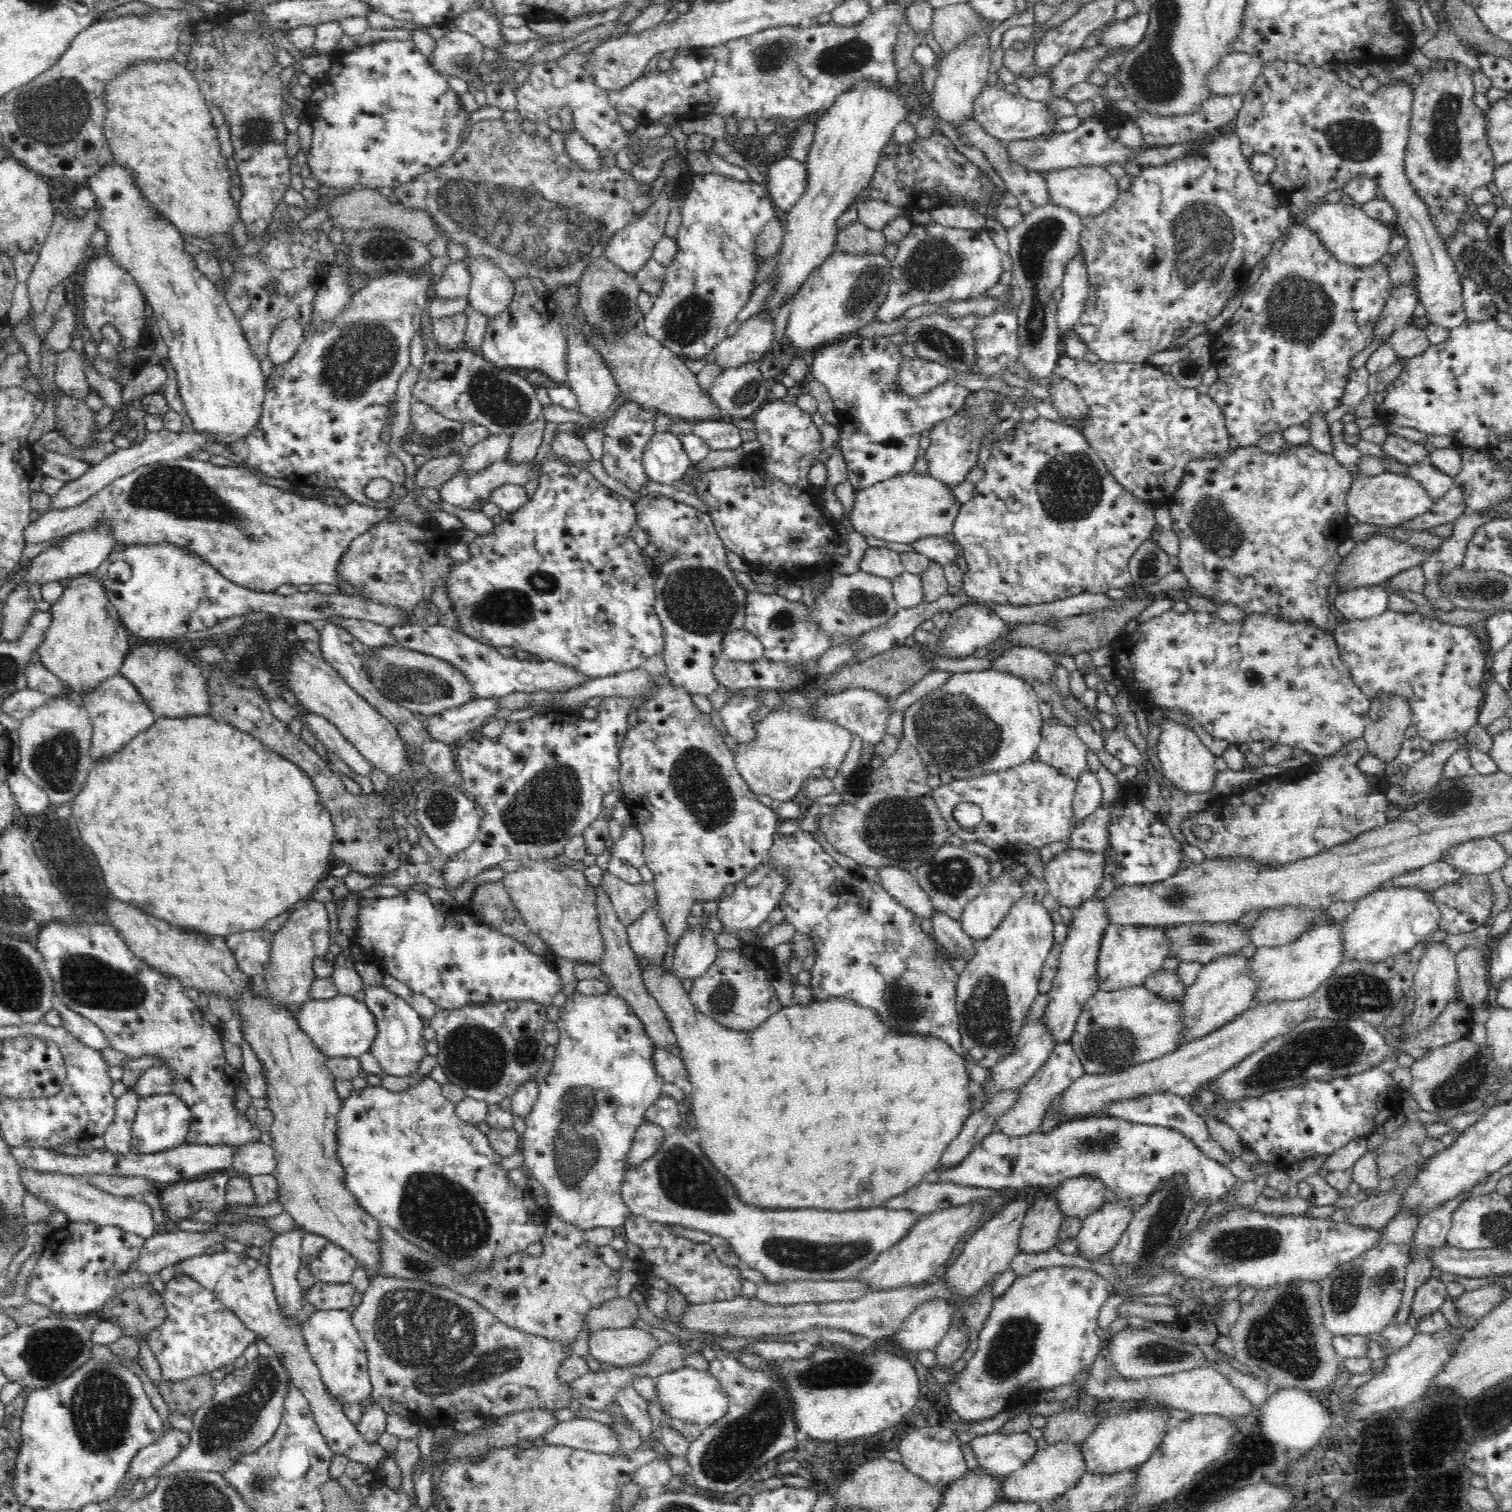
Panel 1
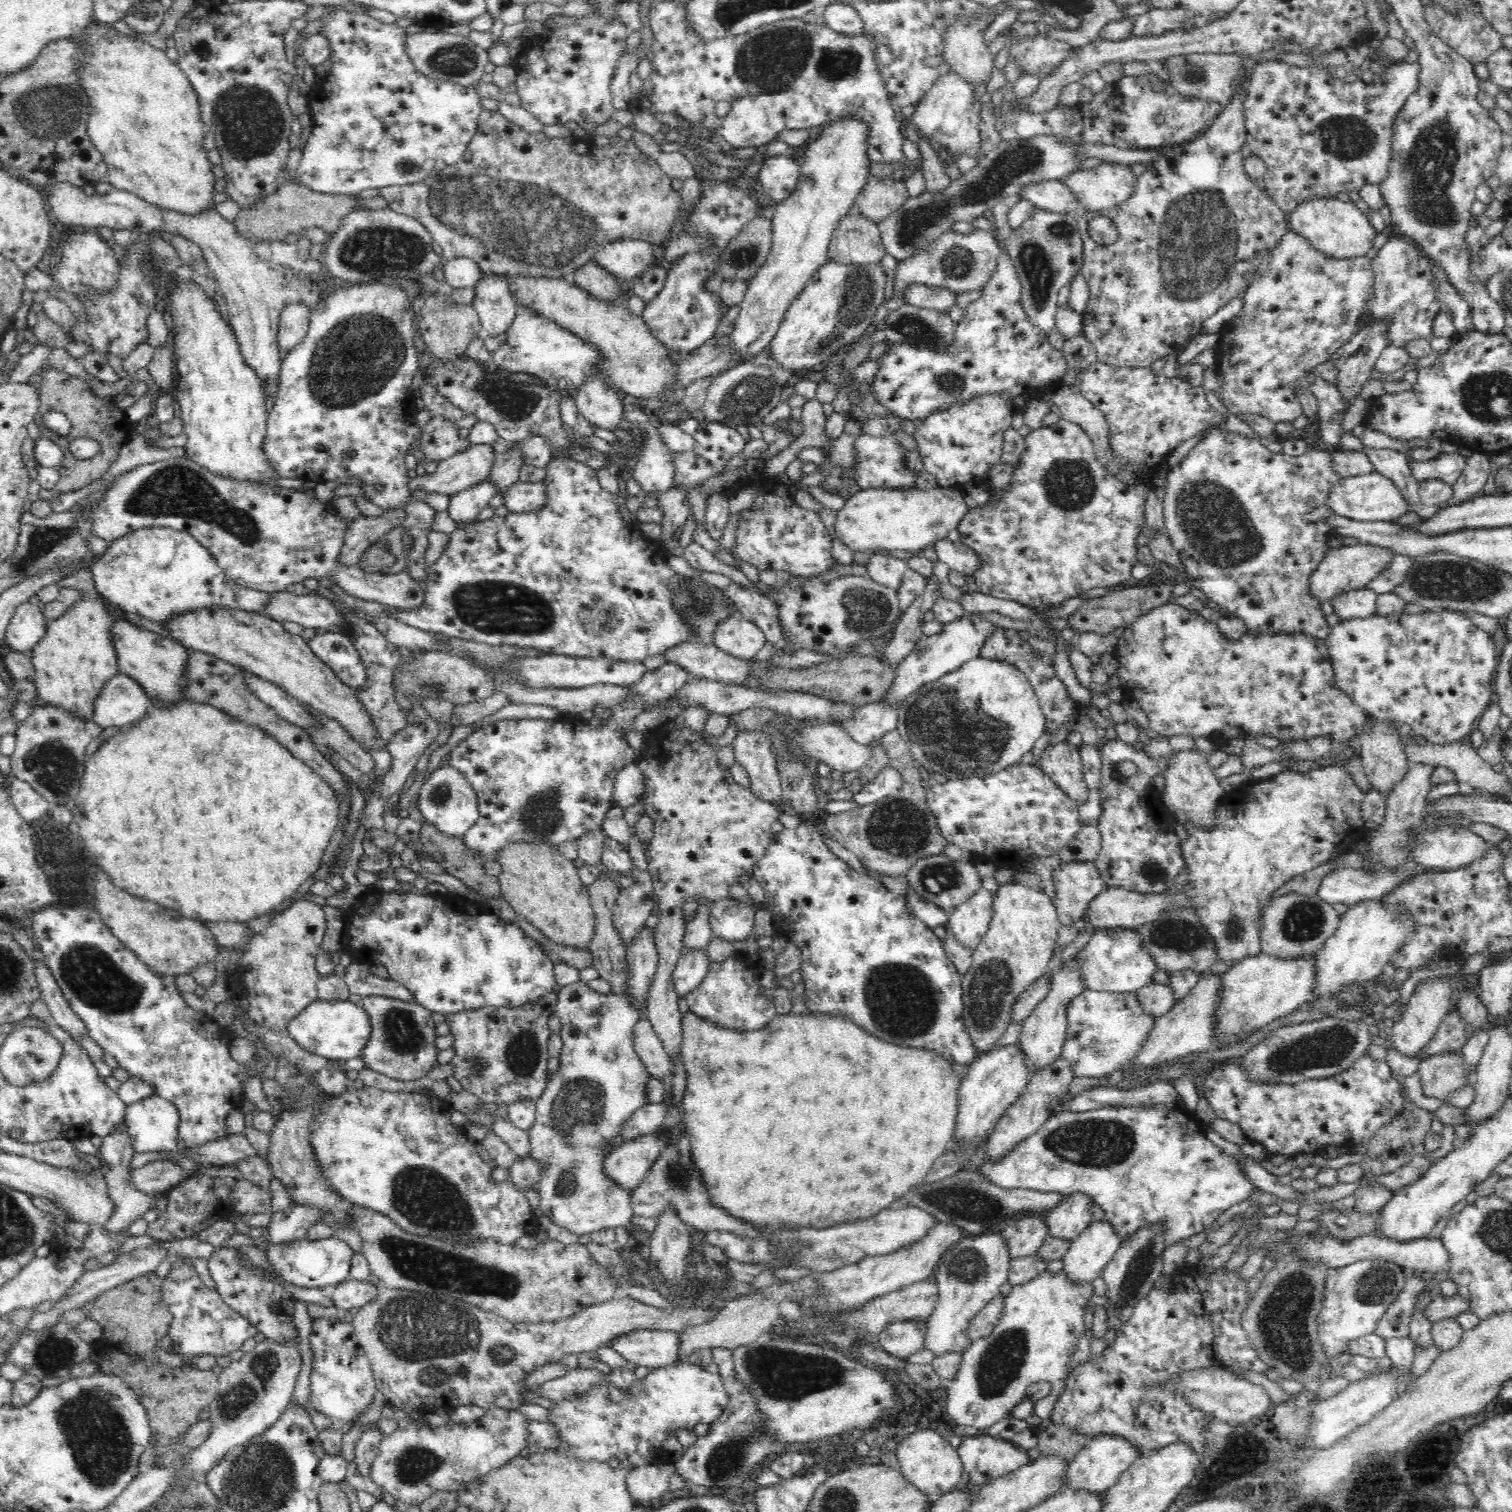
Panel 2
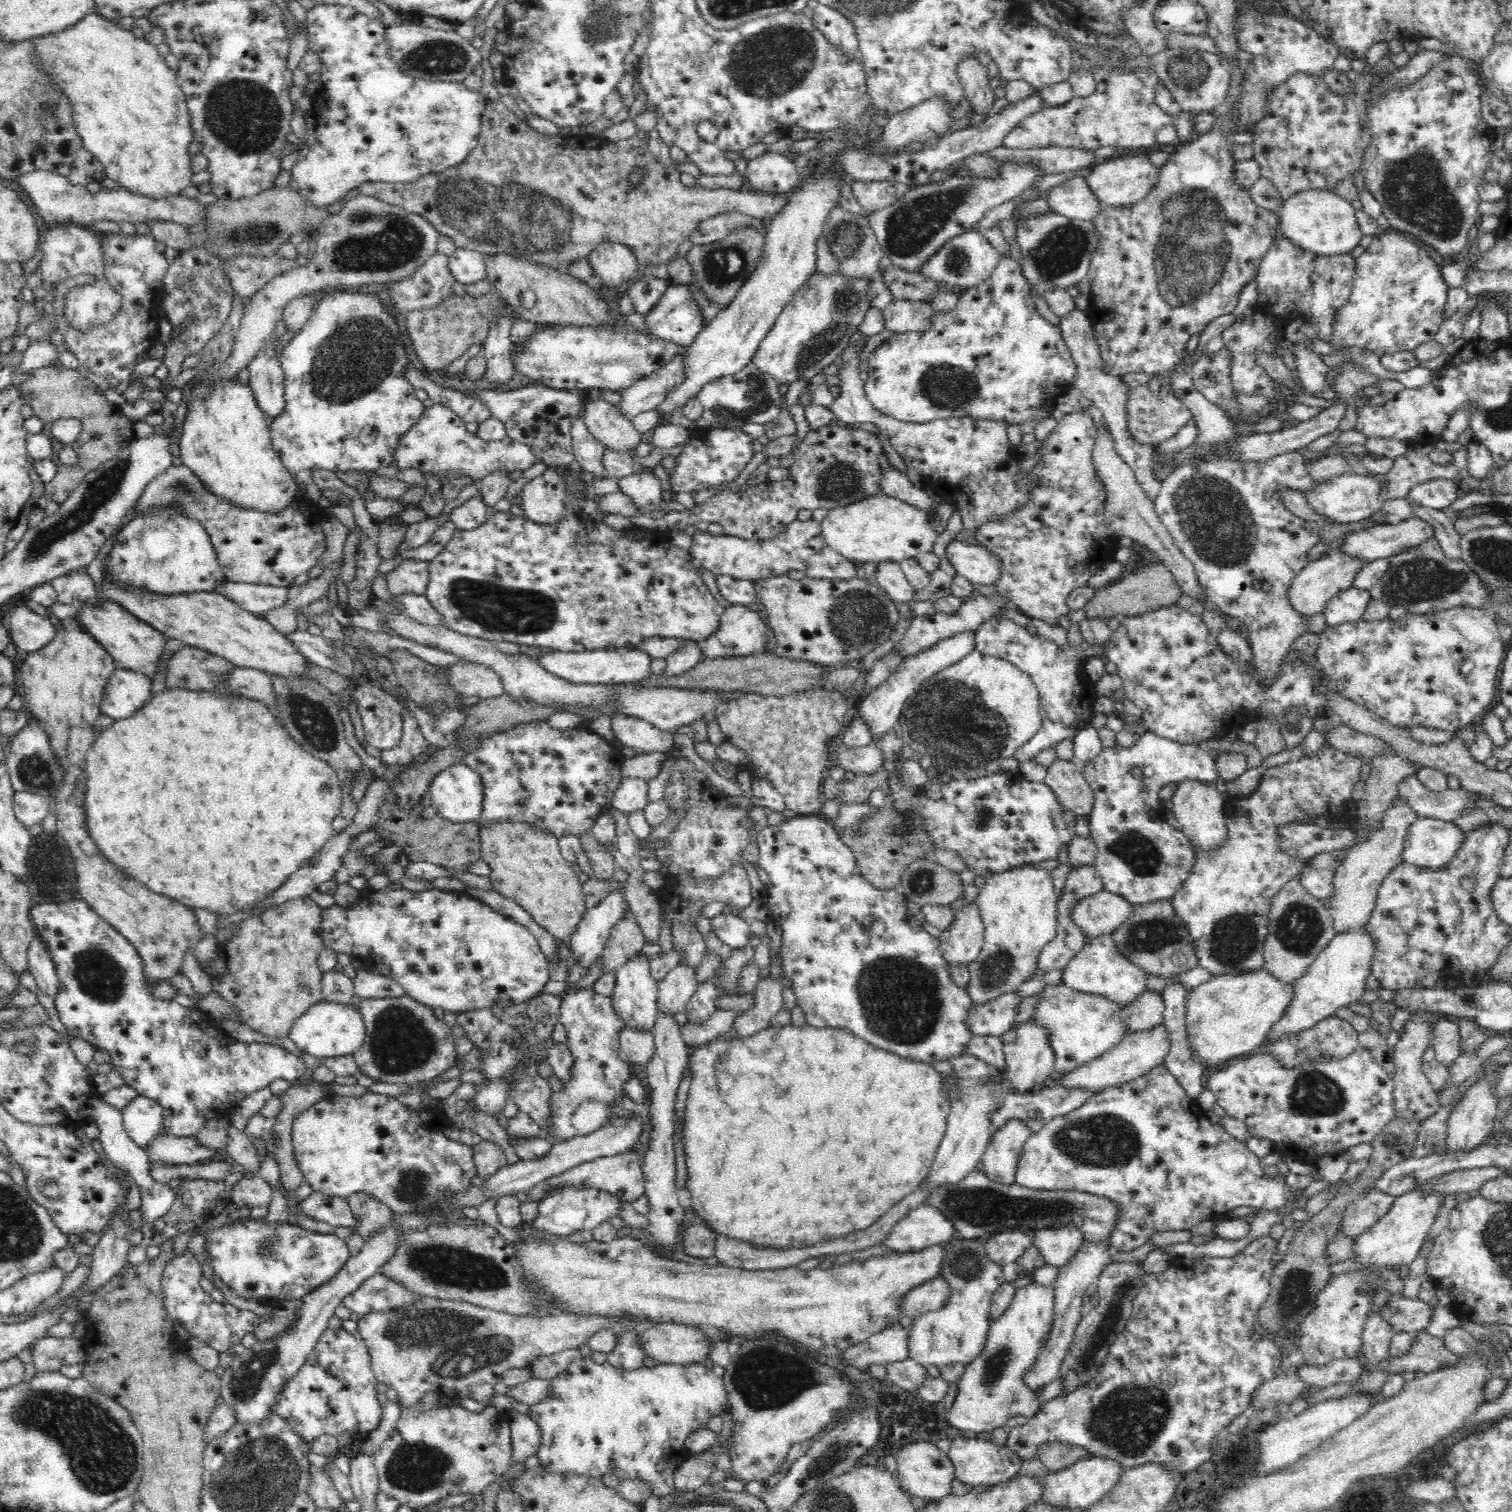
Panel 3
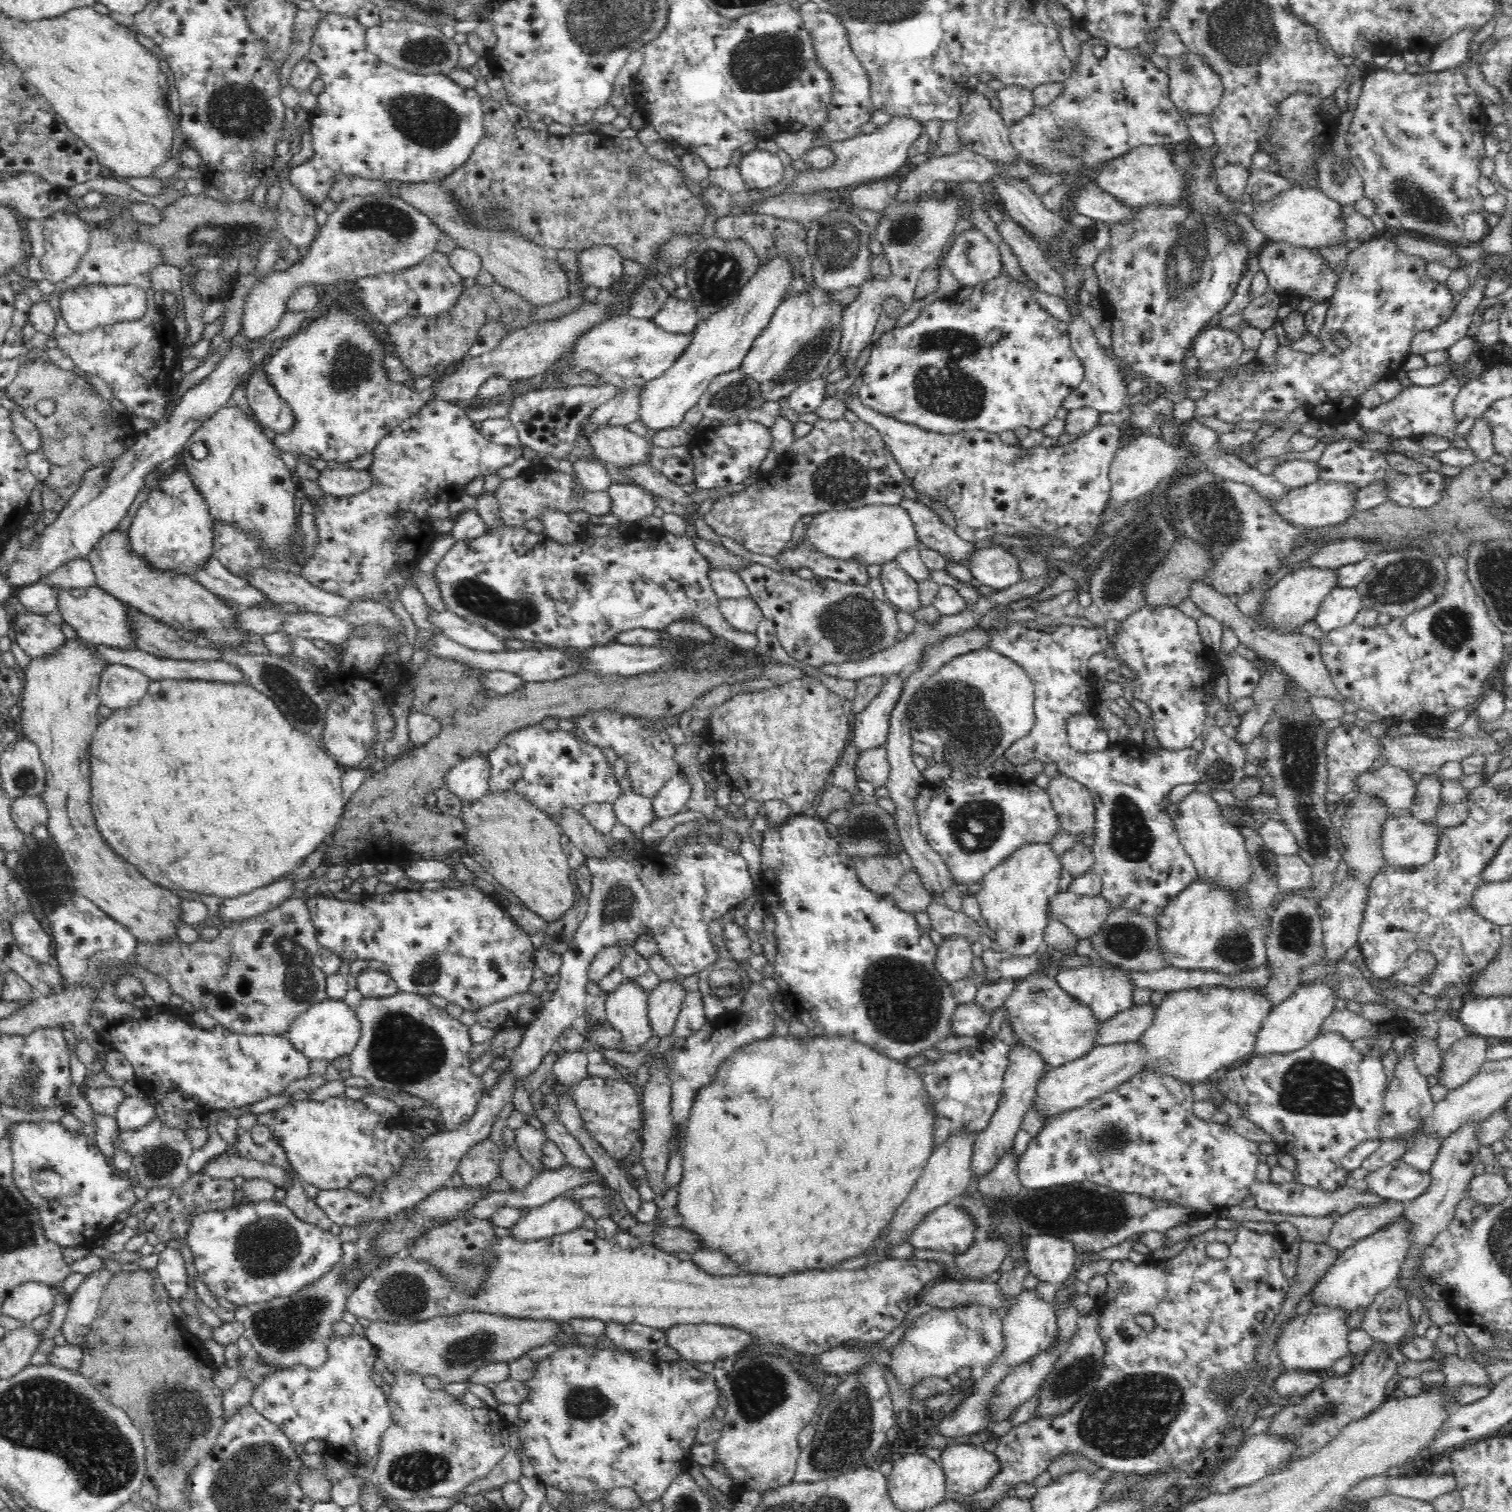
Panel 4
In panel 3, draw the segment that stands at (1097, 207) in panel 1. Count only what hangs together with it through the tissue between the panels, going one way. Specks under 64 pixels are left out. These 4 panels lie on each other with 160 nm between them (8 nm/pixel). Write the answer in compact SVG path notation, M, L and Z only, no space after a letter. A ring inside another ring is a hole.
M1148 155L1127 156L1116 159L1097 161L1090 173L1085 176L1096 197L1106 205L1122 207L1133 205L1146 198L1158 185L1158 176L1161 170L1150 162Z

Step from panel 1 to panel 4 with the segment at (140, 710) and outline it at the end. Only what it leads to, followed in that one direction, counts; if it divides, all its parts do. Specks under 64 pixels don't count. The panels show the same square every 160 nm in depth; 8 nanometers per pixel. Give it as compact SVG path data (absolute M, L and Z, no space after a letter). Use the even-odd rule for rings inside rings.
M111 664L100 673L98 694L101 704L112 710L137 705L151 680L135 668Z

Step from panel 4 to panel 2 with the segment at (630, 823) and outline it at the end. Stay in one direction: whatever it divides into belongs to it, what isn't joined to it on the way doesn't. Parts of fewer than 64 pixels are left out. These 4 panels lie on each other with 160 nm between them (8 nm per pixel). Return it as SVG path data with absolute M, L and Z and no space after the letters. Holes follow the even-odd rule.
M633 762L626 766L618 775L615 782L614 805L626 809L643 800L646 784L645 775Z

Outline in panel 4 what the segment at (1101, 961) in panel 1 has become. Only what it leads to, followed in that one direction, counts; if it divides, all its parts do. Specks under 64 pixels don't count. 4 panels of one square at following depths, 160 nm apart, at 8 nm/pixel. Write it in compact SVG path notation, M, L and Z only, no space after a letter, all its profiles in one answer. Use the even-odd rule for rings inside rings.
M1090 964L1074 970L1062 970L1054 977L1060 988L1086 1006L1097 1022L1109 1021L1115 1014L1129 1010L1133 1006L1132 991L1134 988L1122 968L1107 968L1107 966L1098 968Z

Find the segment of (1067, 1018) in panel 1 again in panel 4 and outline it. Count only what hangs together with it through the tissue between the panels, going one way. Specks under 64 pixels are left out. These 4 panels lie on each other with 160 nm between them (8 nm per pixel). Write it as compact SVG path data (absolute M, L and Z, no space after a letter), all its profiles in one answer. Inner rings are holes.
M1019 1043L1012 1045L1010 1066L1005 1072L996 1110L993 1112L988 1126L975 1134L974 1137L970 1161L972 1180L978 1180L978 1178L984 1178L986 1174L990 1174L994 1170L994 1166L998 1166L998 1162L1002 1160L1006 1152L1013 1148L1014 1137L1020 1130L1024 1114L1030 1110L1038 1083L1048 1068L1033 1050L1027 1049Z

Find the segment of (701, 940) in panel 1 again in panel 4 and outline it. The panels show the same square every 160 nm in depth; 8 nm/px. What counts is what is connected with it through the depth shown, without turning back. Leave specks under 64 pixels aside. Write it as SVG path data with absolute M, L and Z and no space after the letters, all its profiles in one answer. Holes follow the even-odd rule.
M678 976L675 980L664 980L648 995L648 1019L654 1040L674 1035L675 1022L682 1010L682 1001L687 993Z

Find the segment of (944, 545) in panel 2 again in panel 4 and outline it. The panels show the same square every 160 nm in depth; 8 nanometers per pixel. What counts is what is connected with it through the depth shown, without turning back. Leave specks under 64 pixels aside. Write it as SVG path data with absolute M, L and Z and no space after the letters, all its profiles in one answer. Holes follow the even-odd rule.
M1002 546L976 550L966 567L974 578L996 591L1018 584L1024 576L1020 569L1020 559Z

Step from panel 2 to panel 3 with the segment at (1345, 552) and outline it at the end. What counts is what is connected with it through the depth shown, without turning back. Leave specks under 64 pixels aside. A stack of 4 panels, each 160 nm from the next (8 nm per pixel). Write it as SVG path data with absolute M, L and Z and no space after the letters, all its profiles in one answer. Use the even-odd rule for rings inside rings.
M1329 549L1319 559L1310 561L1294 575L1286 593L1290 606L1303 617L1320 614L1334 595L1351 587L1354 575L1364 563L1366 562L1363 560L1344 556L1339 549Z

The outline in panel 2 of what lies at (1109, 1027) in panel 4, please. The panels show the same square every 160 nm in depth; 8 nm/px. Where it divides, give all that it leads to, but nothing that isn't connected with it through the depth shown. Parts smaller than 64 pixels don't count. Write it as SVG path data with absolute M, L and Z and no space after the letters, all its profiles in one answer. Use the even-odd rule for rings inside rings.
M1150 983L1135 992L1136 1000L1144 1014L1157 1019L1175 1006L1173 990L1166 984Z

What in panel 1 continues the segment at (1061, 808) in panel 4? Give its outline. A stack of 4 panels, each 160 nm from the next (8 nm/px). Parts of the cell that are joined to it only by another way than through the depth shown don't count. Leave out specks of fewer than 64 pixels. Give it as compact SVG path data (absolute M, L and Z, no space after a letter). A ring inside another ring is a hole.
M1054 715L1050 722L1044 722L1042 735L1042 741L1037 749L1040 761L1052 767L1054 771L1058 771L1062 777L1069 778L1071 781L1077 783L1079 778L1082 777L1087 770L1088 748L1080 738L1078 738L1075 728L1062 724Z

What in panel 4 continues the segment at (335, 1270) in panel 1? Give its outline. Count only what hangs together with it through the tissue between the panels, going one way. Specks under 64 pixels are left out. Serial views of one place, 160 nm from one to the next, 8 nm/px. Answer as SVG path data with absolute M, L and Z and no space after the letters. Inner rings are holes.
M273 1199L256 1203L244 1201L240 1206L226 1207L226 1210L210 1210L198 1214L188 1228L186 1238L198 1280L208 1288L211 1296L230 1300L239 1306L286 1297L322 1278L342 1257L342 1241L339 1236L302 1221L286 1202Z

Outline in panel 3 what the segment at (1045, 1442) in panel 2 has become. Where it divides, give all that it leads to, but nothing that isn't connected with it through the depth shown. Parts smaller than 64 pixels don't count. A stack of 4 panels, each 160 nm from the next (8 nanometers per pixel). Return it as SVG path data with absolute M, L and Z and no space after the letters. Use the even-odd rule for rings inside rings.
M1050 1442L1049 1445L1044 1445L1038 1450L1038 1456L1044 1466L1047 1466L1050 1472L1055 1473L1076 1464L1079 1460L1088 1459L1090 1454L1080 1446Z

